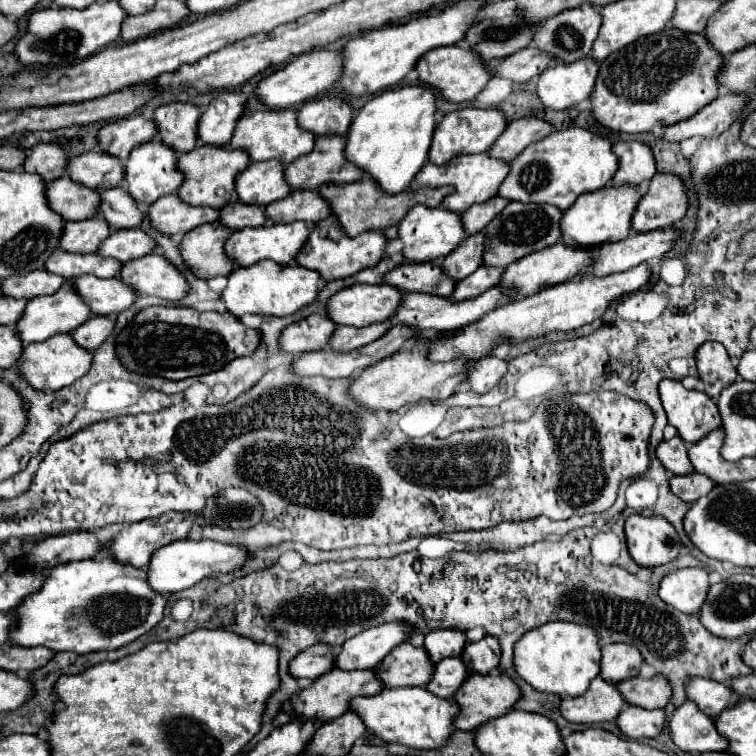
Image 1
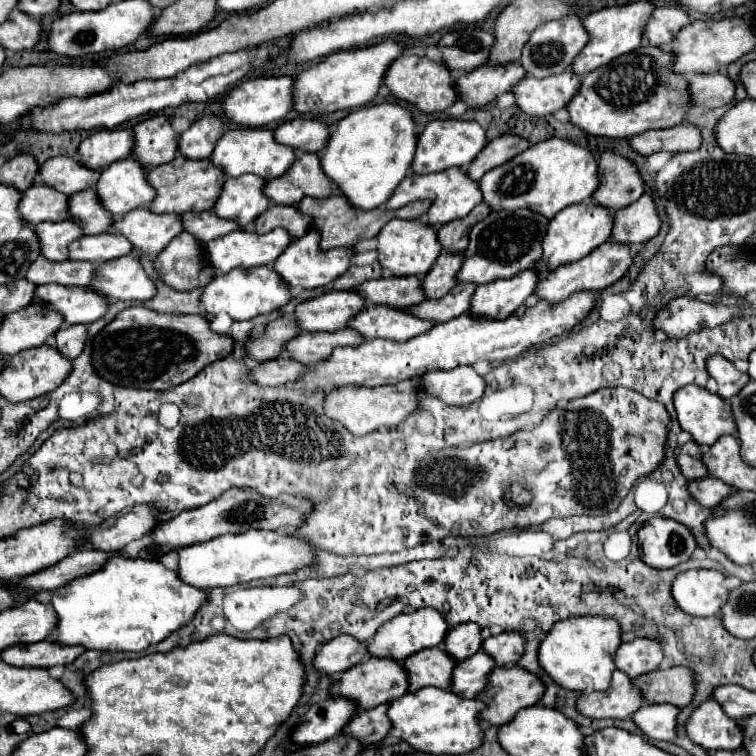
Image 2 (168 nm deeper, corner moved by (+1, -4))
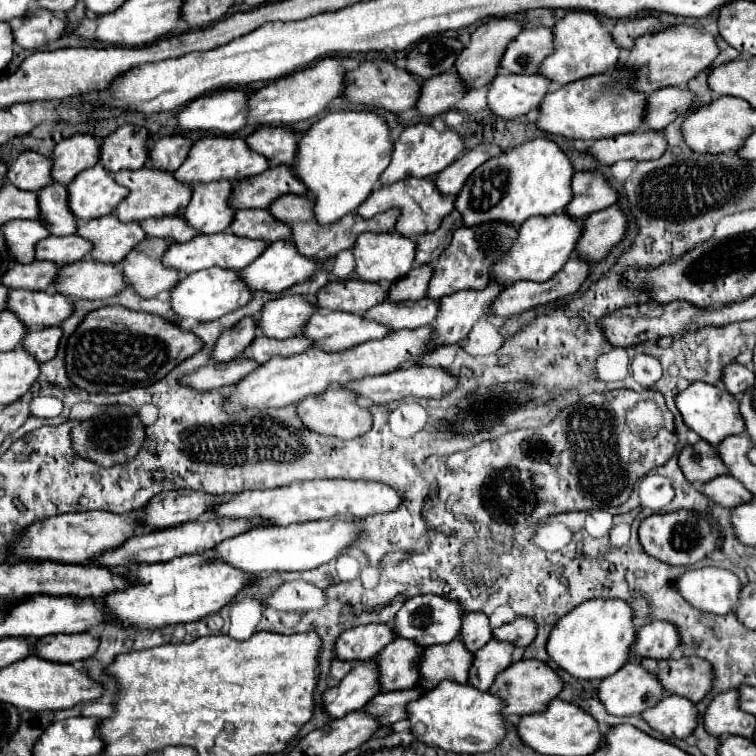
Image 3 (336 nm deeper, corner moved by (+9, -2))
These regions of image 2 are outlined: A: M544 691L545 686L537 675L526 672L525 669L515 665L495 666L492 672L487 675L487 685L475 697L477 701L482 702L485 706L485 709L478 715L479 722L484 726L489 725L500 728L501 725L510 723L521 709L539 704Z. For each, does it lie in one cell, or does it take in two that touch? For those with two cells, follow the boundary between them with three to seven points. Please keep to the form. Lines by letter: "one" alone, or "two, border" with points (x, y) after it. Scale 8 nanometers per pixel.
A: one

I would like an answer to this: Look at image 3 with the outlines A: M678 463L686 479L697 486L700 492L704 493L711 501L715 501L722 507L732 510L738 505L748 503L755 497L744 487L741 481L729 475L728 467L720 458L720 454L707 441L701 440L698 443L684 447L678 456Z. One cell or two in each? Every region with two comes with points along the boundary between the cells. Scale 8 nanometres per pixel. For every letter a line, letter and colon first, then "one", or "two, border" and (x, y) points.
A: two, border (728, 474), (716, 476), (703, 482), (698, 487)

